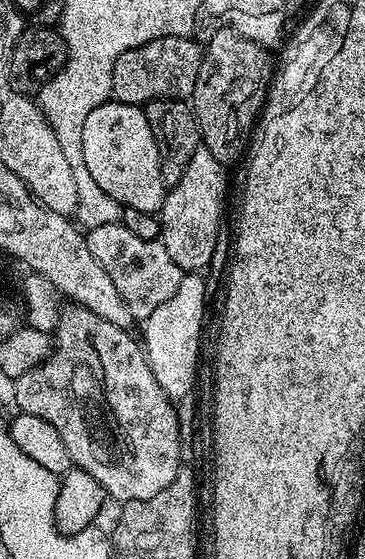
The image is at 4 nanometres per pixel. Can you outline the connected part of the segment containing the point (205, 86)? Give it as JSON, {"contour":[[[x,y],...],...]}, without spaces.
{"contour":[[[218,30],[211,35],[212,38],[203,47],[204,59],[198,72],[196,87],[190,99],[190,105],[196,112],[196,119],[200,125],[200,137],[203,149],[214,156],[214,160],[221,162],[231,159],[239,163],[245,157],[250,145],[250,135],[263,111],[268,97],[268,88],[274,77],[274,62],[268,59],[269,51],[259,46],[254,40],[243,38],[233,30]]]}

